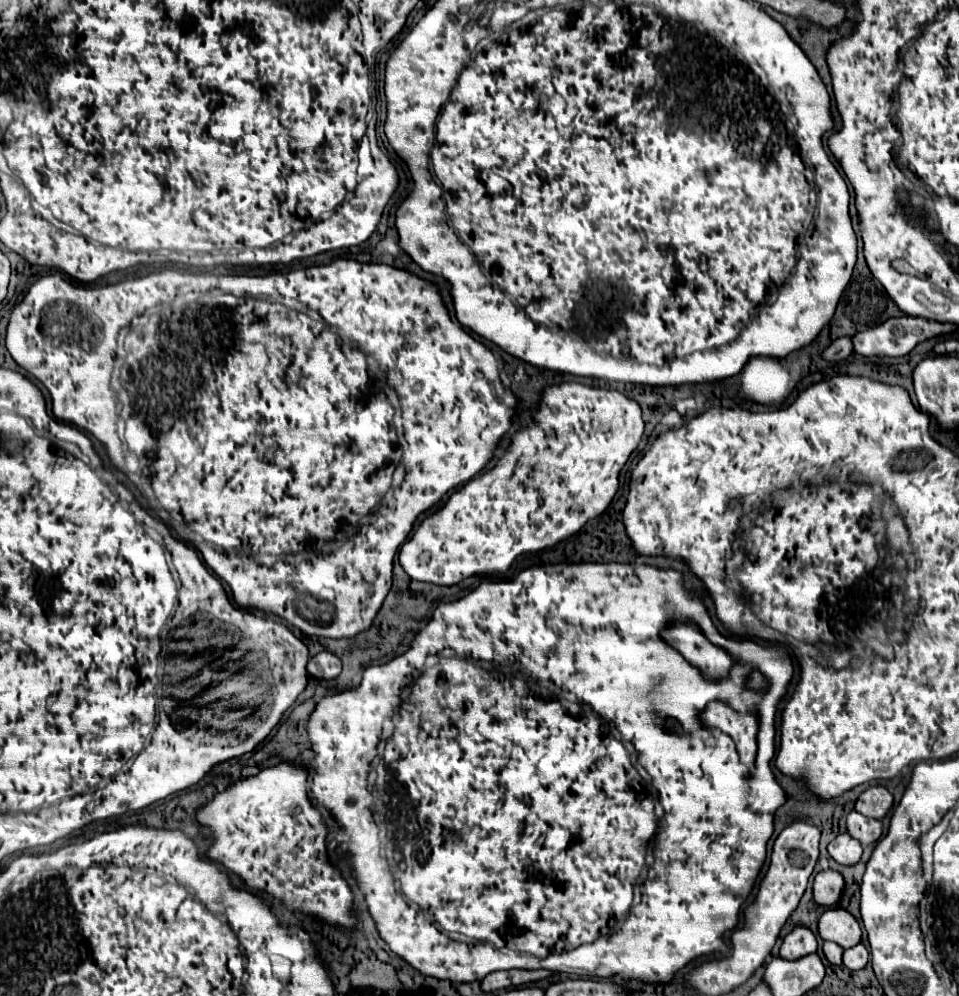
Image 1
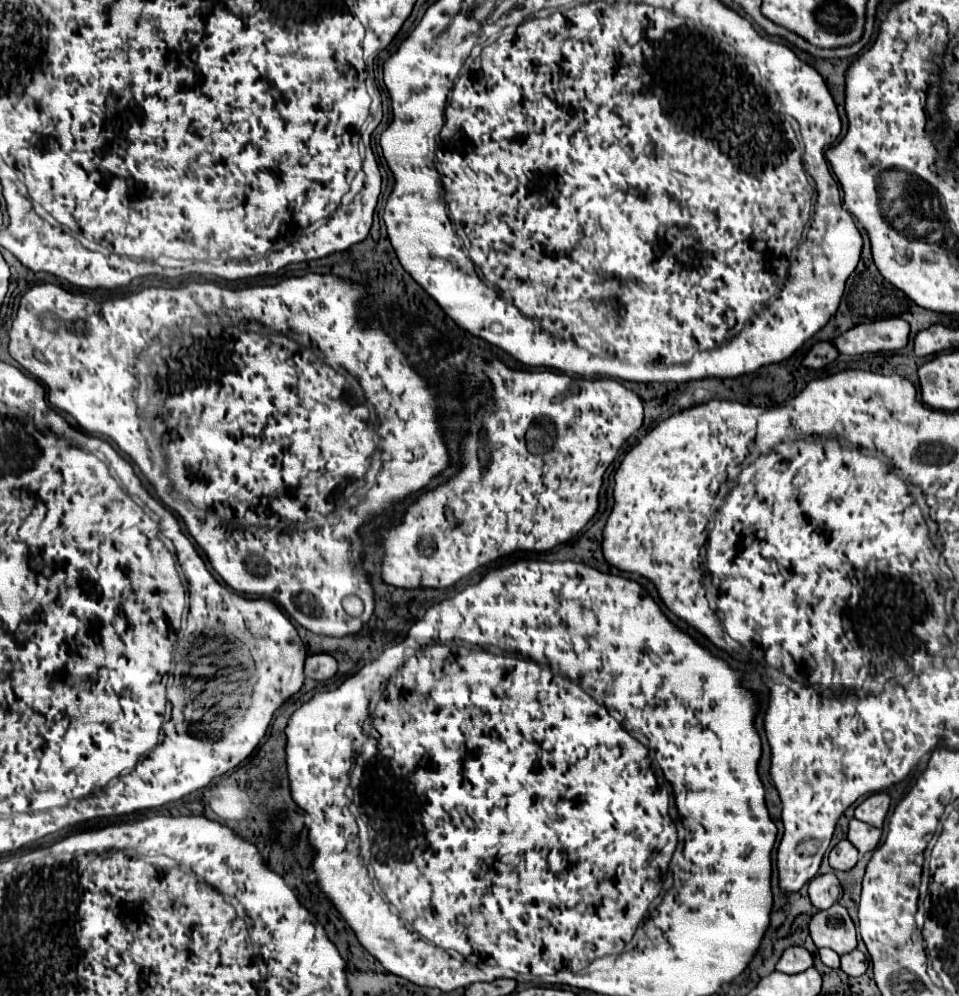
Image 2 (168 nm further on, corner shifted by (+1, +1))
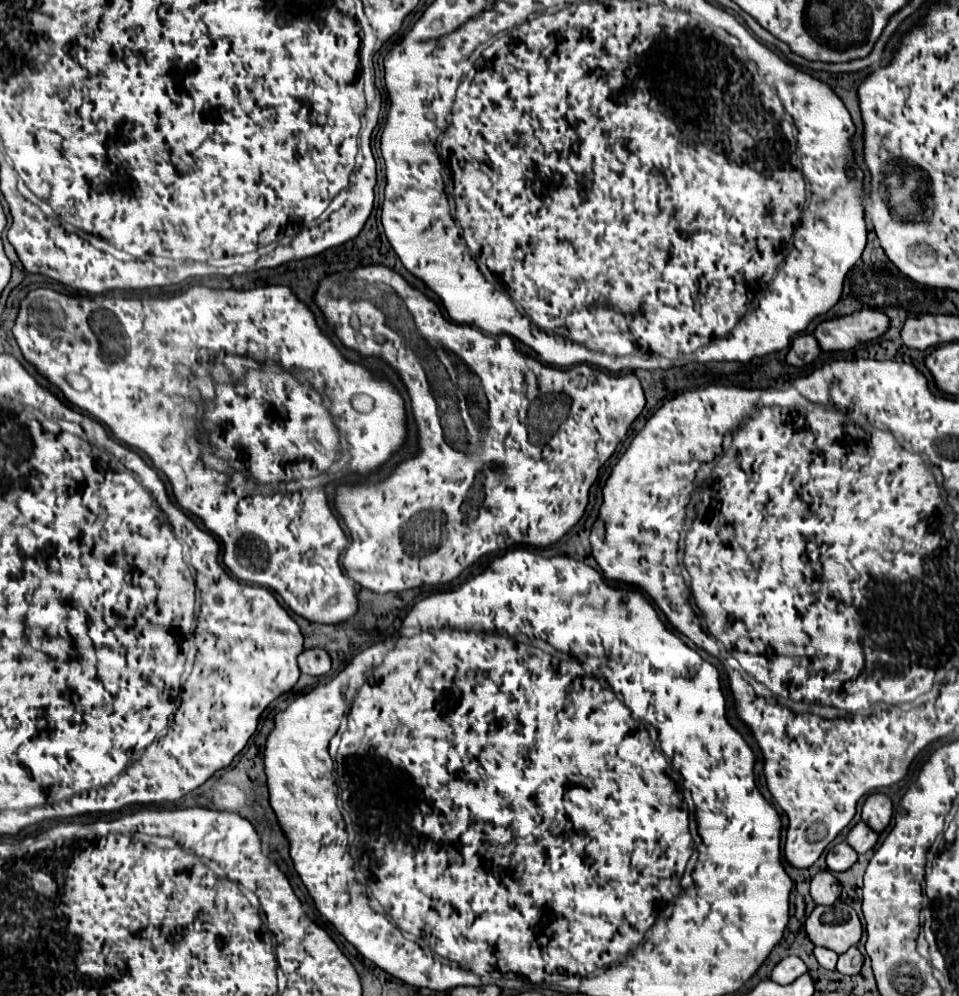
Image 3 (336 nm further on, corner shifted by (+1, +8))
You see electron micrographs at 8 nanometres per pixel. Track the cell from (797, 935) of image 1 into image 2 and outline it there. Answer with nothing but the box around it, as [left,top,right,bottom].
[775,947,813,975]

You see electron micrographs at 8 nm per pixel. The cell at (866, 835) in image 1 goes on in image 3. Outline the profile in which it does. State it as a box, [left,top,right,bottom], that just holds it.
[847,820,877,854]

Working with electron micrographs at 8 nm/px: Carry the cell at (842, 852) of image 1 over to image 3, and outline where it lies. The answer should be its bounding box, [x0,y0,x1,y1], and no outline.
[827,842,857,872]

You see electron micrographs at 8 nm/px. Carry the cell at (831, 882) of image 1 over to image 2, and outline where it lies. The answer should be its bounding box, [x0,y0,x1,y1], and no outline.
[809,873,843,909]

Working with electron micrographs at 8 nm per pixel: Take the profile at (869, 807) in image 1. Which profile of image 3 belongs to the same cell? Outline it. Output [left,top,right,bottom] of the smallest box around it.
[861,792,893,832]

